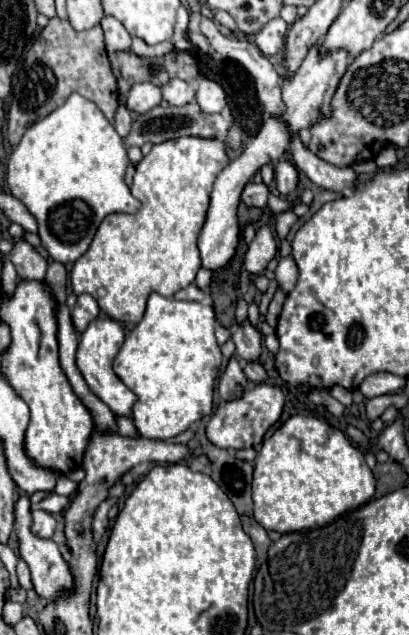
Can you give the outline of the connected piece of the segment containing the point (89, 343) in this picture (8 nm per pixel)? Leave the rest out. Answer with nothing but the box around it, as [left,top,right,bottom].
[76,316,136,416]

